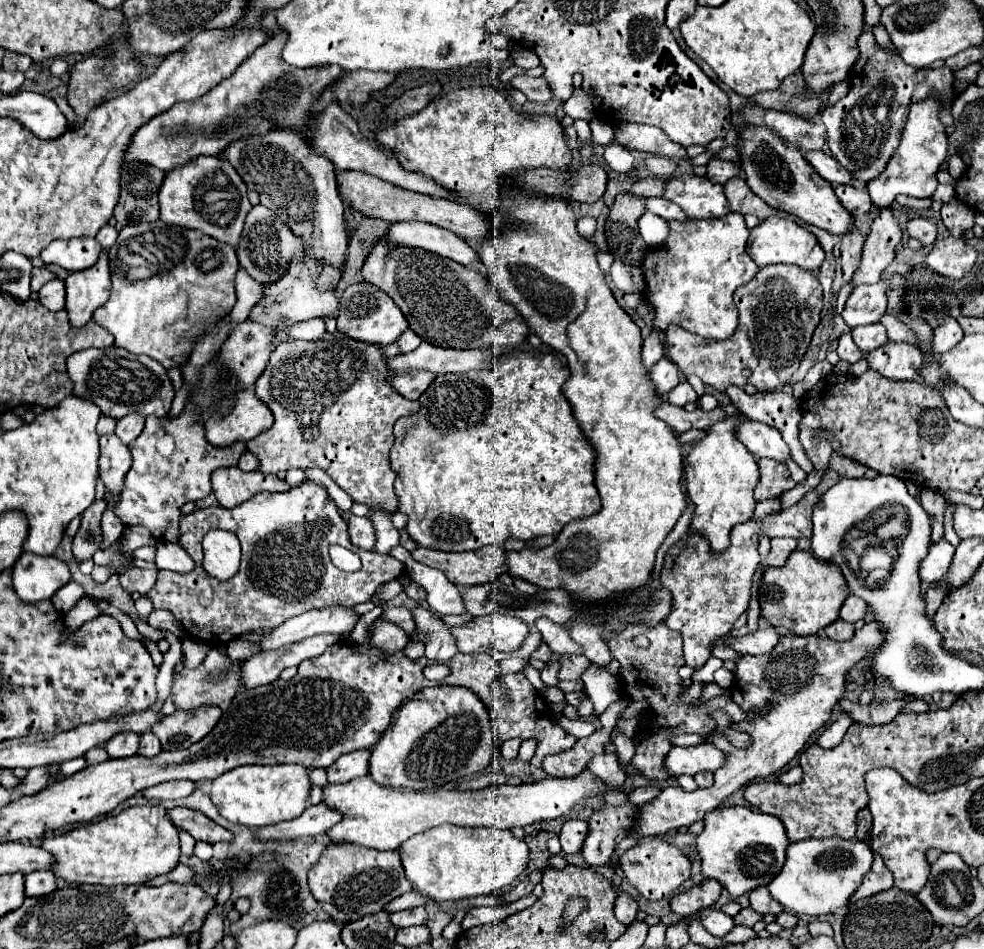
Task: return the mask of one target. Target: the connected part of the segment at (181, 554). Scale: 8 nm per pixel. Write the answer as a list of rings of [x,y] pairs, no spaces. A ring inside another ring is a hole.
[[[157,541],[155,547],[157,547],[157,555],[155,555],[157,569],[169,569],[169,571],[177,571],[177,573],[189,573],[195,567],[191,557],[177,543]]]

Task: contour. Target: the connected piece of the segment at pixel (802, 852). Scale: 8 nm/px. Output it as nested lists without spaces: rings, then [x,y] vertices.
[[[805,839],[791,843],[787,849],[787,861],[781,873],[767,885],[775,901],[779,901],[787,911],[795,915],[827,915],[841,907],[847,907],[853,893],[863,883],[873,863],[871,847],[859,839]]]

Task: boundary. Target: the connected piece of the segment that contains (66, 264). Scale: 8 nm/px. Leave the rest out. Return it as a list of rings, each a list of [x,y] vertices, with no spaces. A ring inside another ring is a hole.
[[[75,237],[67,241],[53,241],[43,253],[45,263],[55,263],[67,271],[83,271],[97,263],[103,247],[93,237]]]

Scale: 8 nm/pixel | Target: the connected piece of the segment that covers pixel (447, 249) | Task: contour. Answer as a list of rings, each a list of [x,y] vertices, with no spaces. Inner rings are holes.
[[[421,221],[393,223],[387,229],[387,237],[391,245],[419,247],[419,249],[437,253],[441,257],[449,257],[465,267],[479,261],[477,251],[465,239],[461,239],[453,231],[447,231],[431,223],[421,223]]]

